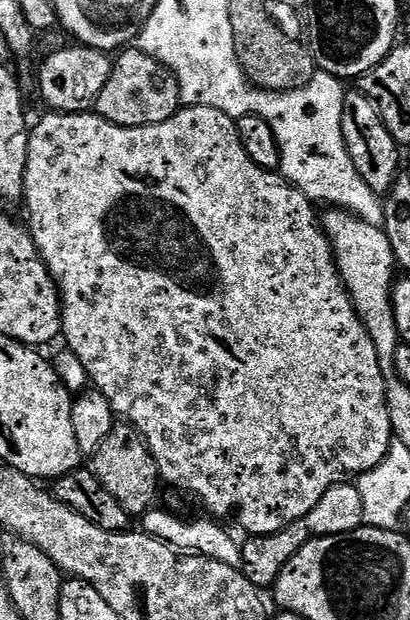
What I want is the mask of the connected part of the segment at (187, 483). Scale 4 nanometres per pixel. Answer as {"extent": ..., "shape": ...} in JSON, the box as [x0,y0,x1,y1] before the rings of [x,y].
{"extent":[22,106,392,536],"shape":[[[183,106],[183,107],[182,107],[182,108],[181,108],[181,109],[180,109],[180,110],[179,110],[179,111],[178,111],[178,112],[177,112],[177,113],[176,113],[176,114],[174,114],[174,115],[173,115],[173,116],[172,116],[172,117],[171,117],[171,119],[169,119],[169,120],[168,120],[168,121],[164,121],[164,122],[163,122],[163,123],[161,123],[161,124],[160,124],[160,125],[148,125],[148,126],[147,126],[147,127],[117,127],[117,126],[116,126],[116,125],[112,125],[112,124],[111,124],[111,123],[110,123],[110,122],[108,122],[108,121],[107,121],[107,120],[106,120],[106,119],[101,119],[101,118],[100,118],[100,116],[99,116],[99,115],[98,115],[98,114],[97,114],[97,113],[83,113],[83,114],[81,114],[81,115],[64,115],[64,114],[61,114],[61,113],[46,113],[46,116],[44,116],[44,117],[43,117],[43,119],[42,119],[42,120],[40,120],[40,121],[39,121],[39,123],[38,123],[38,124],[36,124],[36,125],[35,125],[35,127],[34,127],[34,124],[33,124],[33,127],[32,127],[32,130],[31,130],[31,131],[30,131],[30,140],[29,140],[29,141],[28,141],[28,159],[27,159],[27,161],[26,161],[26,172],[25,172],[25,173],[24,173],[24,189],[23,189],[23,190],[22,190],[22,194],[23,194],[23,196],[24,196],[24,204],[25,204],[25,203],[26,203],[26,215],[27,215],[27,217],[28,217],[28,218],[30,218],[30,223],[29,223],[29,222],[28,222],[28,230],[29,230],[29,233],[30,233],[30,236],[31,236],[31,237],[32,237],[32,238],[34,238],[34,244],[35,244],[35,245],[36,245],[36,249],[37,249],[37,250],[38,250],[38,255],[39,255],[39,256],[40,256],[40,258],[41,258],[41,259],[42,259],[42,261],[43,261],[43,263],[44,263],[44,265],[45,265],[45,266],[46,266],[46,269],[47,269],[47,271],[48,271],[48,273],[49,273],[49,274],[50,274],[50,276],[51,276],[51,278],[53,278],[53,279],[54,279],[54,284],[55,284],[55,286],[57,286],[57,287],[58,287],[58,294],[59,294],[59,296],[60,296],[60,298],[61,298],[61,300],[62,300],[62,333],[61,333],[61,338],[62,338],[62,339],[63,339],[63,340],[65,340],[65,339],[66,339],[66,343],[65,343],[65,346],[66,346],[66,347],[67,347],[67,348],[68,348],[68,350],[69,350],[69,351],[71,351],[71,353],[73,353],[73,354],[74,354],[74,356],[76,356],[76,357],[77,357],[77,359],[78,359],[78,360],[79,360],[79,361],[80,361],[80,365],[84,365],[84,369],[85,369],[85,370],[86,370],[86,378],[87,378],[87,380],[89,380],[89,382],[90,382],[90,383],[91,383],[91,384],[92,384],[92,387],[93,387],[93,390],[95,390],[95,391],[99,391],[99,393],[100,393],[100,394],[102,394],[102,395],[103,395],[103,396],[104,396],[104,397],[108,397],[108,405],[112,405],[112,409],[113,409],[113,410],[114,410],[114,413],[115,413],[115,416],[118,416],[118,417],[121,417],[121,418],[122,418],[122,415],[123,415],[123,417],[124,417],[124,418],[126,418],[126,419],[123,419],[123,420],[125,420],[125,422],[126,422],[126,423],[127,423],[127,424],[130,424],[130,425],[132,425],[132,426],[133,426],[133,428],[134,428],[134,430],[135,430],[135,431],[137,431],[137,432],[138,432],[138,434],[139,434],[139,435],[141,435],[141,436],[142,436],[142,440],[144,440],[144,442],[146,442],[146,448],[147,448],[147,449],[148,449],[148,450],[150,450],[150,453],[151,453],[151,455],[152,455],[152,457],[153,457],[153,458],[154,458],[154,461],[155,461],[155,464],[156,464],[156,465],[157,465],[157,467],[158,467],[158,474],[159,474],[159,476],[160,476],[160,479],[161,479],[161,482],[162,482],[162,483],[163,483],[163,484],[165,484],[165,486],[166,486],[166,483],[167,483],[167,485],[168,485],[168,486],[170,486],[170,487],[175,487],[175,489],[176,489],[176,490],[178,490],[178,491],[191,491],[191,493],[192,493],[192,494],[194,494],[194,495],[195,495],[195,497],[196,497],[196,498],[198,498],[198,499],[202,499],[202,503],[203,503],[203,505],[204,505],[204,506],[206,506],[206,511],[207,511],[207,512],[206,512],[206,511],[205,511],[205,514],[206,514],[206,515],[207,515],[207,516],[210,516],[210,517],[213,517],[213,518],[214,518],[214,519],[215,519],[215,520],[218,520],[218,521],[225,521],[225,522],[226,522],[226,523],[227,523],[227,524],[230,524],[230,523],[235,523],[235,525],[236,525],[236,526],[238,526],[238,527],[239,527],[239,529],[240,529],[240,530],[242,530],[242,531],[246,531],[246,532],[245,532],[245,534],[246,534],[246,535],[247,535],[247,536],[252,536],[252,535],[267,535],[267,534],[268,534],[268,533],[276,533],[276,532],[277,532],[277,531],[279,531],[279,530],[280,530],[280,529],[284,529],[284,525],[292,525],[292,524],[293,524],[293,523],[300,523],[300,522],[303,522],[303,520],[305,520],[305,517],[306,517],[306,515],[307,515],[307,514],[308,514],[308,513],[312,513],[312,508],[313,508],[313,506],[315,506],[315,505],[316,505],[316,504],[317,504],[317,502],[319,502],[319,501],[320,501],[320,497],[324,497],[324,493],[325,493],[325,492],[326,492],[326,491],[327,491],[327,490],[328,490],[328,489],[332,489],[332,488],[333,488],[333,487],[335,487],[335,486],[336,486],[336,484],[337,484],[337,483],[348,483],[348,482],[351,482],[351,481],[354,481],[354,480],[357,480],[357,478],[358,478],[358,476],[359,476],[359,475],[362,475],[362,474],[363,474],[363,473],[364,473],[364,472],[365,472],[365,471],[367,471],[367,470],[368,470],[368,469],[376,469],[376,465],[380,465],[380,461],[381,461],[381,460],[382,460],[382,458],[384,458],[384,457],[385,457],[385,456],[386,456],[386,454],[387,454],[387,453],[388,453],[388,449],[389,449],[389,448],[390,448],[390,445],[391,445],[391,442],[392,442],[392,432],[391,432],[391,430],[390,430],[390,418],[389,418],[389,417],[388,417],[388,405],[387,405],[387,404],[386,404],[386,381],[387,381],[387,376],[386,376],[386,375],[385,375],[385,374],[384,374],[384,373],[383,373],[383,371],[382,371],[382,370],[381,370],[381,369],[380,369],[380,363],[379,363],[379,361],[378,361],[378,354],[377,354],[377,353],[376,353],[376,347],[375,347],[375,346],[374,346],[374,345],[372,345],[372,339],[371,339],[371,338],[370,338],[370,337],[368,337],[368,333],[367,333],[367,332],[366,332],[366,330],[365,330],[365,329],[364,329],[364,327],[363,327],[363,325],[362,325],[362,323],[361,323],[361,321],[360,321],[360,320],[359,320],[359,319],[358,319],[358,314],[356,314],[356,312],[354,312],[354,306],[353,306],[353,305],[352,305],[352,303],[351,303],[351,301],[350,301],[350,295],[349,295],[349,294],[347,294],[347,292],[346,292],[346,287],[345,287],[345,286],[343,286],[343,284],[342,284],[342,279],[341,279],[341,278],[339,278],[339,276],[338,276],[338,267],[337,267],[337,266],[335,266],[335,264],[334,264],[334,254],[333,254],[333,253],[332,253],[332,251],[331,251],[331,249],[330,249],[330,242],[329,242],[329,241],[328,241],[328,240],[326,240],[326,234],[324,234],[324,232],[323,232],[323,231],[322,231],[322,225],[321,225],[321,222],[320,222],[320,215],[319,215],[319,212],[318,212],[318,211],[317,211],[317,210],[316,210],[316,207],[315,207],[315,204],[314,204],[314,203],[313,203],[313,202],[311,202],[311,200],[309,200],[309,199],[307,199],[307,198],[306,198],[306,196],[305,196],[305,195],[303,195],[303,194],[302,194],[302,192],[301,192],[301,191],[299,191],[299,190],[298,190],[298,188],[296,188],[296,187],[292,187],[292,186],[290,186],[290,184],[289,184],[289,183],[287,183],[287,182],[286,182],[286,180],[285,180],[285,179],[283,179],[283,178],[282,178],[282,176],[281,176],[281,174],[278,174],[278,173],[275,173],[275,172],[272,172],[272,171],[265,171],[265,170],[264,170],[264,169],[260,169],[260,168],[259,168],[259,167],[257,167],[257,166],[256,166],[256,165],[255,165],[255,164],[254,164],[254,162],[252,162],[252,160],[250,160],[250,158],[249,158],[249,157],[248,157],[248,153],[244,153],[244,145],[243,145],[243,144],[242,144],[242,142],[241,142],[241,141],[240,141],[240,137],[239,137],[239,136],[238,136],[238,125],[237,125],[237,122],[235,122],[235,120],[233,120],[233,119],[231,119],[231,118],[230,118],[230,116],[228,116],[228,115],[225,115],[225,114],[224,114],[224,113],[220,113],[220,112],[219,112],[219,111],[217,111],[217,110],[216,110],[216,109],[208,109],[208,108],[207,108],[207,107],[188,107],[188,106]]]}

